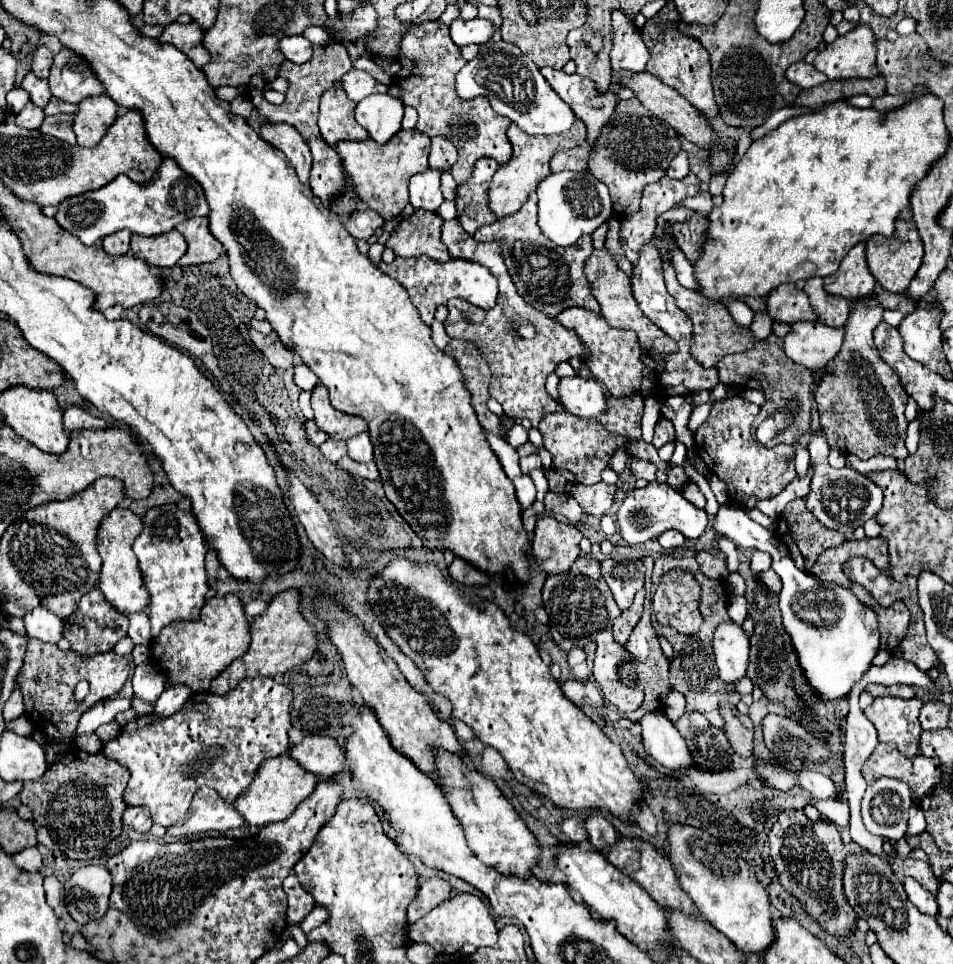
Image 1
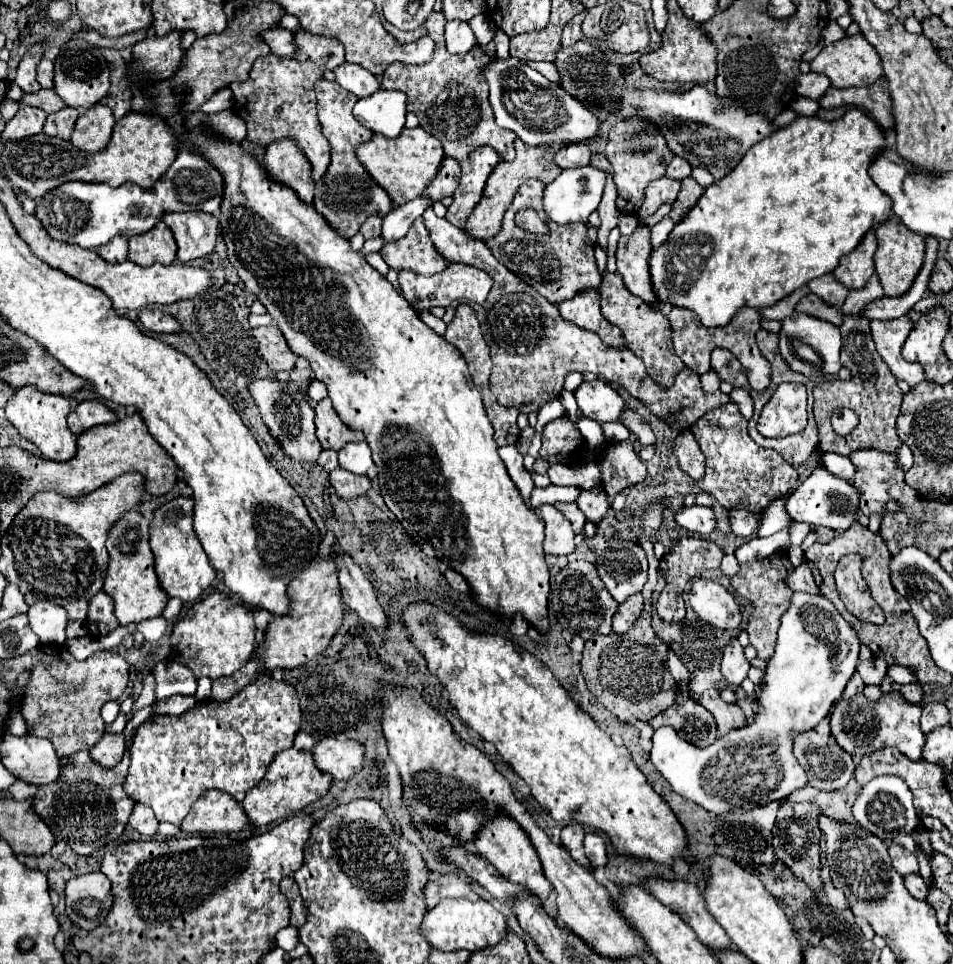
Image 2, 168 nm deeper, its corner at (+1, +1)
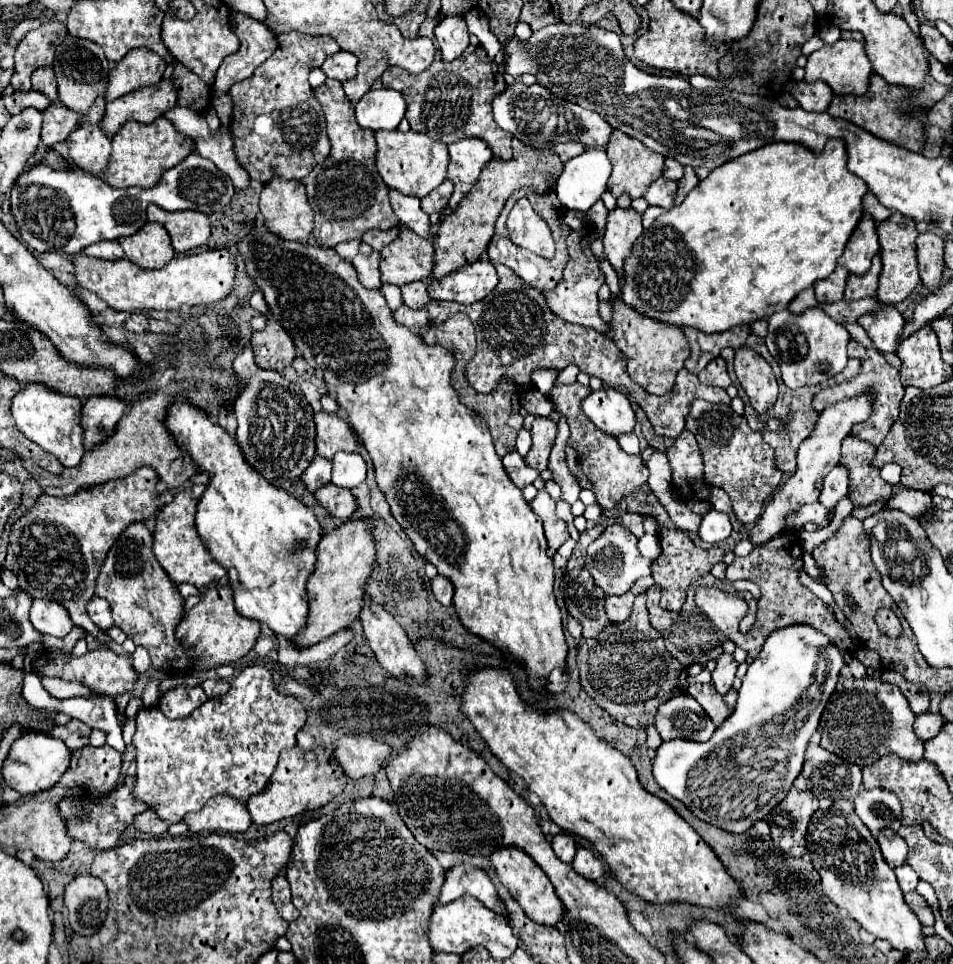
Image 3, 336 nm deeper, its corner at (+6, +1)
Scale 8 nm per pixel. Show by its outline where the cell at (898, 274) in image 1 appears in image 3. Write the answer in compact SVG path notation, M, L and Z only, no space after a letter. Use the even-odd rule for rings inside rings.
M895 212L877 226L877 236L879 236L879 244L881 244L881 262L883 262L883 270L881 270L881 276L879 276L877 298L883 304L895 306L901 300L905 300L919 284L917 256L915 256L917 226L915 226L915 222L911 218L905 218L905 216Z

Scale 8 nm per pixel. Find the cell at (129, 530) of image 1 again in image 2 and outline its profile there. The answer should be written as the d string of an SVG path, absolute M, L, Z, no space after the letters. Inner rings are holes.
M138 510L126 512L108 532L106 548L110 554L110 562L106 570L104 592L114 598L116 618L120 626L138 624L142 620L162 616L168 604L168 596L162 590L162 586L158 586L158 576L154 574L154 556L148 540L150 540L148 522Z

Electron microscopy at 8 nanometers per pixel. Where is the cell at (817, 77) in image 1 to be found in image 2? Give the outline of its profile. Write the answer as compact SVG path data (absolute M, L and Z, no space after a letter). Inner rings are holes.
M808 72L808 74L798 74L798 78L796 78L796 92L800 96L812 98L812 100L822 98L822 94L828 88L830 88L830 80L826 76L822 76L822 74Z

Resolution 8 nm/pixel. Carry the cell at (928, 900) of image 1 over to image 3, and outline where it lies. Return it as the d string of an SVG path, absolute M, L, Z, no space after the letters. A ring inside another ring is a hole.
M899 866L895 868L895 874L897 874L897 880L899 880L899 886L901 890L907 894L907 892L913 892L917 882L919 882L919 876L911 870L911 866Z

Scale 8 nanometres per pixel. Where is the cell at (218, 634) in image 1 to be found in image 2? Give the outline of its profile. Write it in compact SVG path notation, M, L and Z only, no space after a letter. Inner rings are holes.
M216 592L208 598L192 604L178 618L170 634L172 642L172 660L188 666L196 678L208 676L212 680L220 676L230 676L240 670L250 654L256 648L256 626L254 626L254 610L244 604L236 604L230 596Z

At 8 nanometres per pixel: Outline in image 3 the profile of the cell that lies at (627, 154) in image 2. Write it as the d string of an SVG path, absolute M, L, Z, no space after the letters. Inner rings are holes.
M615 130L611 134L611 140L609 140L605 152L607 152L607 156L609 156L611 164L613 164L613 172L611 172L611 178L609 178L609 192L615 198L619 198L621 194L629 194L631 198L639 198L647 190L647 186L663 174L663 162L665 162L665 158L661 154L649 150L637 138L625 136L619 130Z

